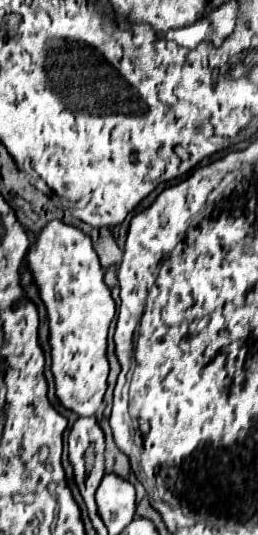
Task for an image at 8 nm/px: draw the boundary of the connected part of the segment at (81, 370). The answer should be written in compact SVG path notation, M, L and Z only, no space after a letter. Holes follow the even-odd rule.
M52 220L36 236L32 250L26 256L26 264L32 272L32 282L38 286L40 298L48 310L56 396L64 408L76 412L78 416L94 416L106 392L106 336L116 314L116 304L108 286L104 284L104 270L100 268L92 240L82 230L60 220ZM68 326L74 328L72 344Z

